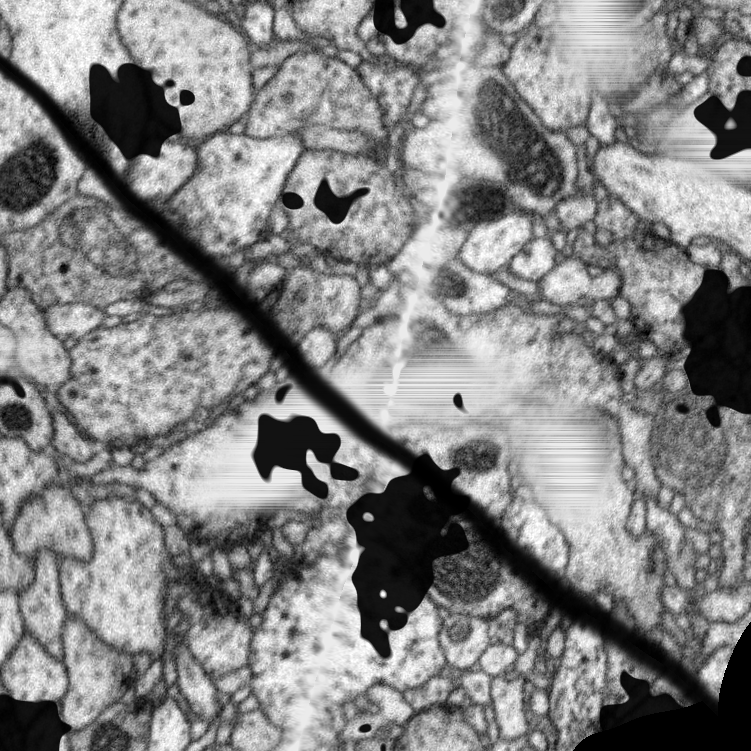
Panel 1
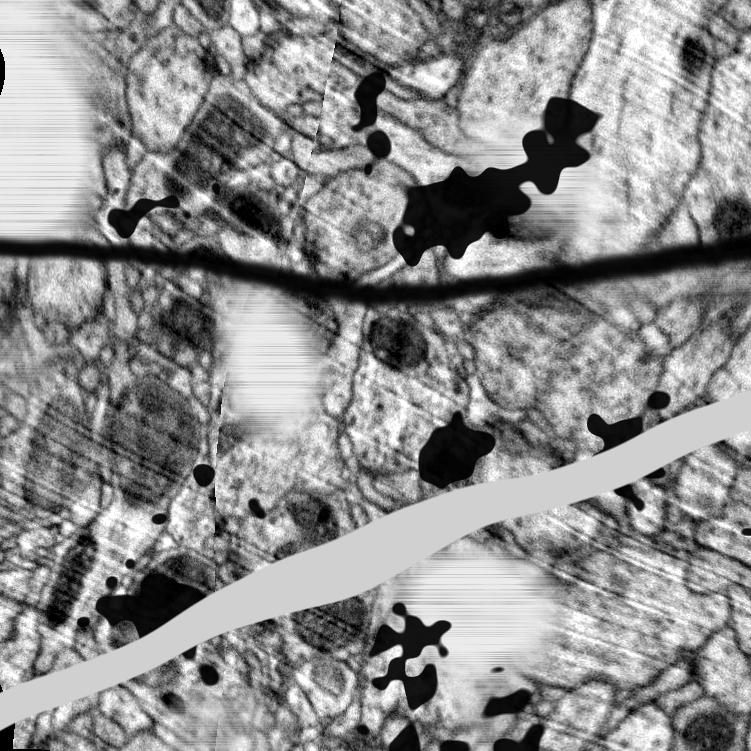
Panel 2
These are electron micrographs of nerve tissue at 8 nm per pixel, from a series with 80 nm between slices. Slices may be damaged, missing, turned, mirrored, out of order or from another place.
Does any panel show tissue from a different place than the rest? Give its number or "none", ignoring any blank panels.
none

